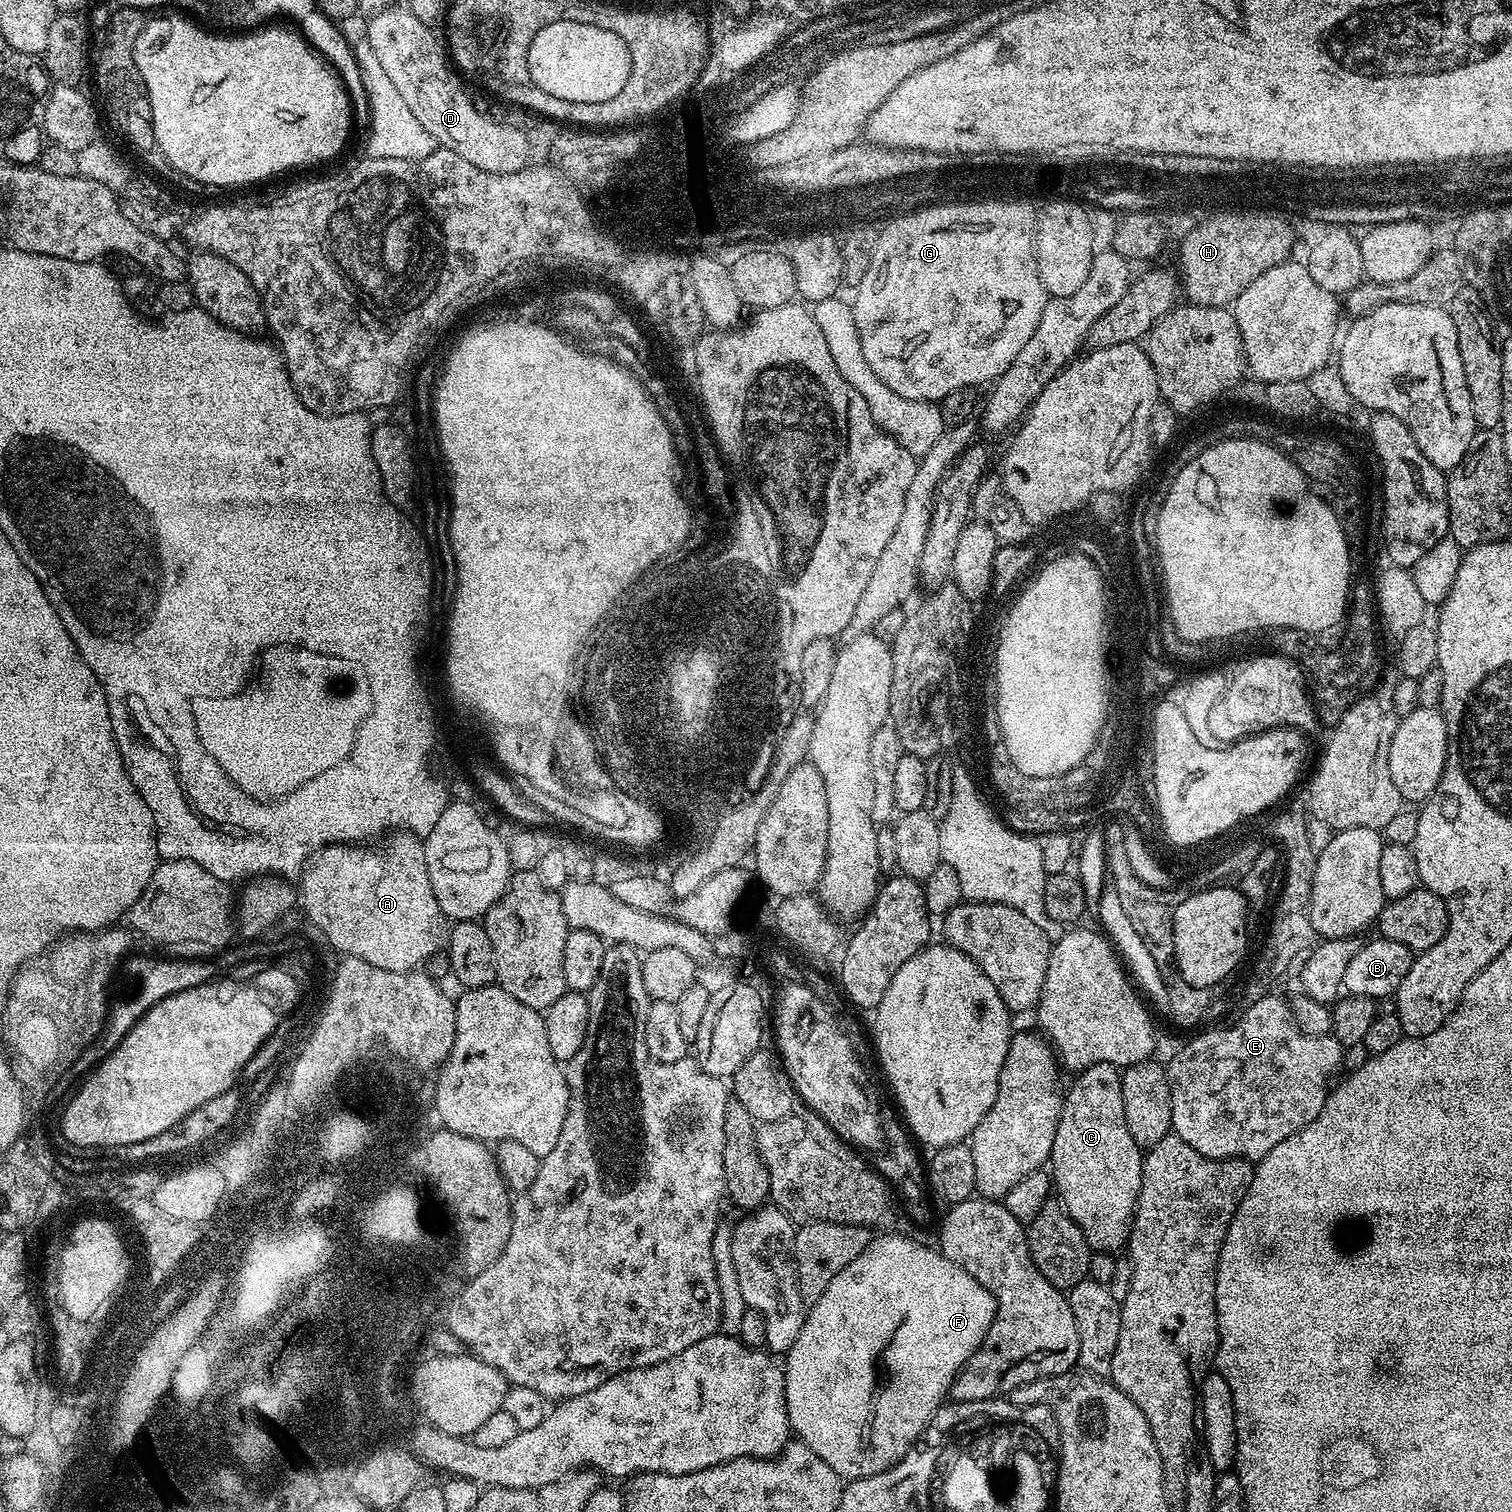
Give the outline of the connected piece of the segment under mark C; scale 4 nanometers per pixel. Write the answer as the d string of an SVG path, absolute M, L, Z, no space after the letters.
M1095 1064L1084 1069L1075 1077L1076 1080L1072 1084L1072 1089L1067 1089L1066 1095L1062 1100L1060 1110L1060 1121L1058 1122L1058 1130L1054 1134L1054 1146L1050 1157L1050 1175L1054 1185L1055 1195L1058 1197L1059 1203L1064 1205L1064 1210L1070 1214L1070 1218L1078 1226L1078 1230L1082 1230L1082 1234L1086 1238L1086 1242L1092 1247L1093 1253L1106 1252L1116 1254L1121 1251L1128 1243L1128 1235L1132 1233L1132 1219L1136 1213L1136 1203L1138 1202L1138 1194L1142 1186L1142 1166L1144 1165L1144 1157L1142 1149L1134 1142L1134 1138L1130 1138L1130 1130L1126 1130L1126 1118L1122 1110L1122 1072L1121 1069L1115 1068L1112 1064Z

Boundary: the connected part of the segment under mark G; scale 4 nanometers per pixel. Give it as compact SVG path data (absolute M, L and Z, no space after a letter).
M1000 201L994 205L939 208L935 211L922 208L913 212L907 219L900 220L900 223L892 225L892 228L884 233L884 239L877 248L876 259L870 261L861 271L864 273L860 276L860 285L856 288L856 300L851 301L851 306L866 362L890 390L908 399L939 402L946 394L959 388L976 388L981 386L980 384L987 385L995 381L996 377L1001 376L1008 369L1010 362L1018 358L1022 346L1030 342L1035 328L1038 327L1038 321L1042 318L1042 310L1050 299L1048 293L1044 291L1036 269L1034 233L1037 215L1037 209L1026 201Z

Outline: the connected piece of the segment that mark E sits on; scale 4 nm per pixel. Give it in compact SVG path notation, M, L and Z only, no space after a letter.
M1265 994L1260 999L1251 1001L1247 1006L1249 1008L1241 1014L1237 1024L1232 1024L1229 1028L1216 1028L1213 1032L1204 1032L1201 1036L1194 1037L1189 1044L1181 1043L1176 1049L1176 1057L1167 1061L1166 1064L1170 1102L1172 1103L1172 1132L1178 1138L1182 1138L1182 1142L1186 1142L1186 1146L1194 1146L1194 1150L1198 1150L1198 1154L1211 1160L1235 1158L1255 1162L1264 1156L1269 1156L1271 1152L1276 1150L1278 1142L1290 1138L1290 1134L1302 1130L1307 1124L1314 1122L1314 1118L1318 1118L1318 1114L1322 1114L1322 1106L1330 1091L1328 1079L1331 1078L1332 1071L1340 1064L1342 1046L1336 1041L1336 1037L1331 1034L1327 1036L1306 1034L1292 1019L1292 1010L1287 999L1283 1000L1280 996Z

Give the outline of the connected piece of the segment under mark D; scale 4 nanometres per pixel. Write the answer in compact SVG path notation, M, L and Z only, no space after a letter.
M393 6L371 15L367 19L365 39L377 55L382 70L389 75L390 82L397 87L398 94L405 100L406 106L413 111L414 118L425 126L427 132L436 140L439 147L450 149L487 173L518 173L533 168L546 161L551 131L544 128L528 130L498 122L482 114L470 98L460 79L461 75L452 69L445 45L438 40L429 23L417 18L406 6Z

